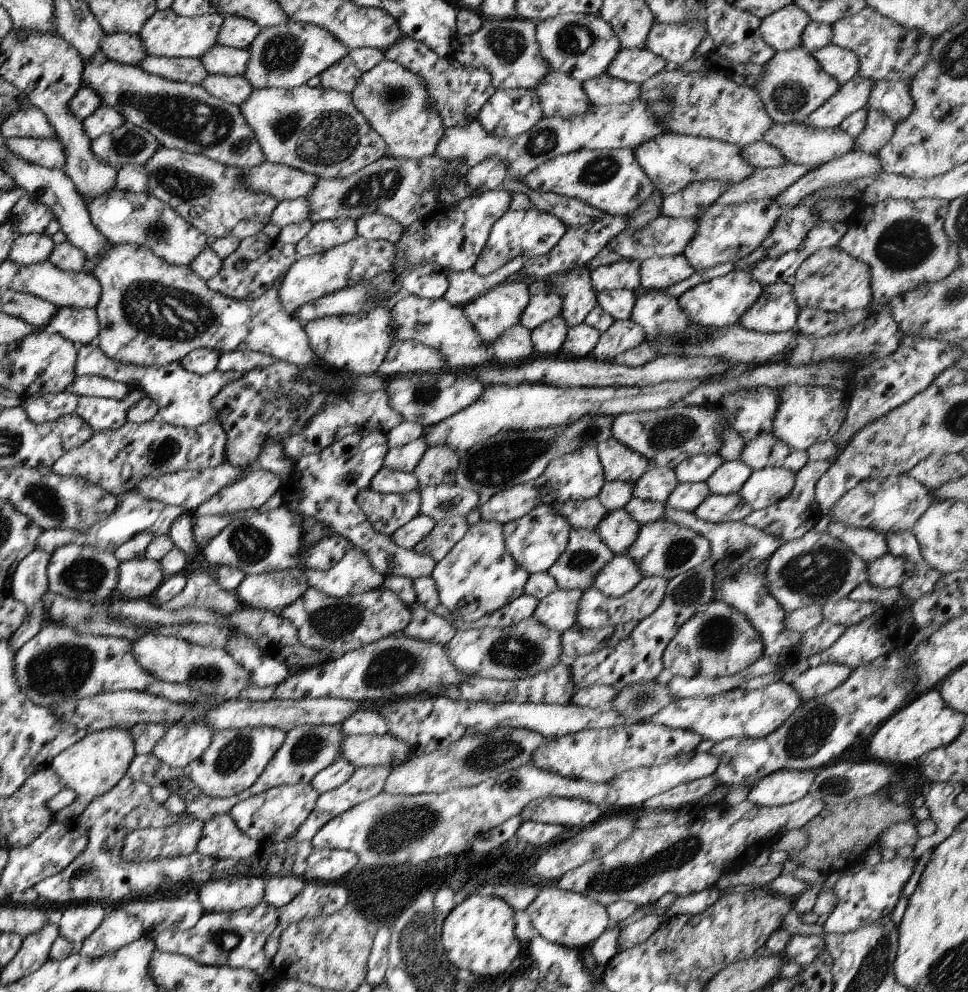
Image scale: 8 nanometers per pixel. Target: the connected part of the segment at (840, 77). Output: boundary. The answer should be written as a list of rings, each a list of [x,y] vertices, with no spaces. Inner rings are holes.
[[[829,43],[821,50],[812,52],[811,56],[819,64],[819,68],[831,78],[834,78],[837,84],[845,84],[858,74],[859,63],[857,56],[851,50],[833,46]]]

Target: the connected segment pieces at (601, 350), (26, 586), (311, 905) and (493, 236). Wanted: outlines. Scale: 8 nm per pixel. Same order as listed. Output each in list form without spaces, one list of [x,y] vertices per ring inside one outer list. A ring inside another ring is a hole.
[[[627,318],[613,321],[600,333],[590,356],[595,360],[613,361],[617,354],[645,342],[645,332]]]
[[[37,547],[27,554],[13,573],[9,594],[27,608],[27,620],[8,638],[17,652],[43,625],[45,614],[41,598],[47,591],[47,553]]]
[[[304,882],[305,886],[287,904],[276,908],[277,926],[267,936],[263,950],[265,958],[272,960],[279,944],[279,935],[287,926],[300,920],[311,920],[321,914],[333,914],[341,910],[347,900],[347,892],[337,883]]]
[[[531,207],[529,210],[512,211],[507,209],[505,214],[494,222],[489,229],[489,234],[477,260],[472,266],[473,272],[477,276],[487,276],[495,270],[499,270],[509,260],[515,256],[535,258],[535,256],[545,256],[553,248],[554,244],[563,236],[566,227],[551,214],[539,212]]]

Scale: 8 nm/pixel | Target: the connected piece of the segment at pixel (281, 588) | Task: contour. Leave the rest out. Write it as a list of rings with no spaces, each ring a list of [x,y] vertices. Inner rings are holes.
[[[301,569],[274,570],[265,574],[246,574],[234,594],[240,604],[273,612],[293,604],[307,590]]]

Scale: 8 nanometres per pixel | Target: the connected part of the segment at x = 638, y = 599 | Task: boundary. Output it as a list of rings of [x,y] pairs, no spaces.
[[[642,577],[631,590],[619,598],[607,598],[596,588],[586,588],[579,598],[579,604],[577,604],[575,625],[579,628],[603,628],[603,626],[615,626],[631,621],[638,623],[661,606],[663,588],[667,588],[667,582],[669,582],[669,578]]]

